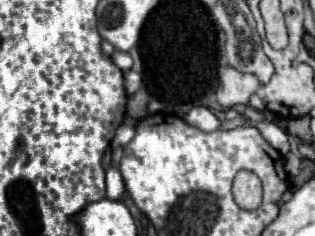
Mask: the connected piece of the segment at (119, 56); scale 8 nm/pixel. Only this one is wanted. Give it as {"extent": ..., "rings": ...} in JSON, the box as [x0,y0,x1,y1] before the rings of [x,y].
{"extent":[112,51,132,73],"rings":[[[116,51],[116,53],[112,55],[112,63],[114,63],[122,73],[126,73],[126,71],[132,69],[132,59],[130,59],[128,53],[120,53],[120,51]]]}

